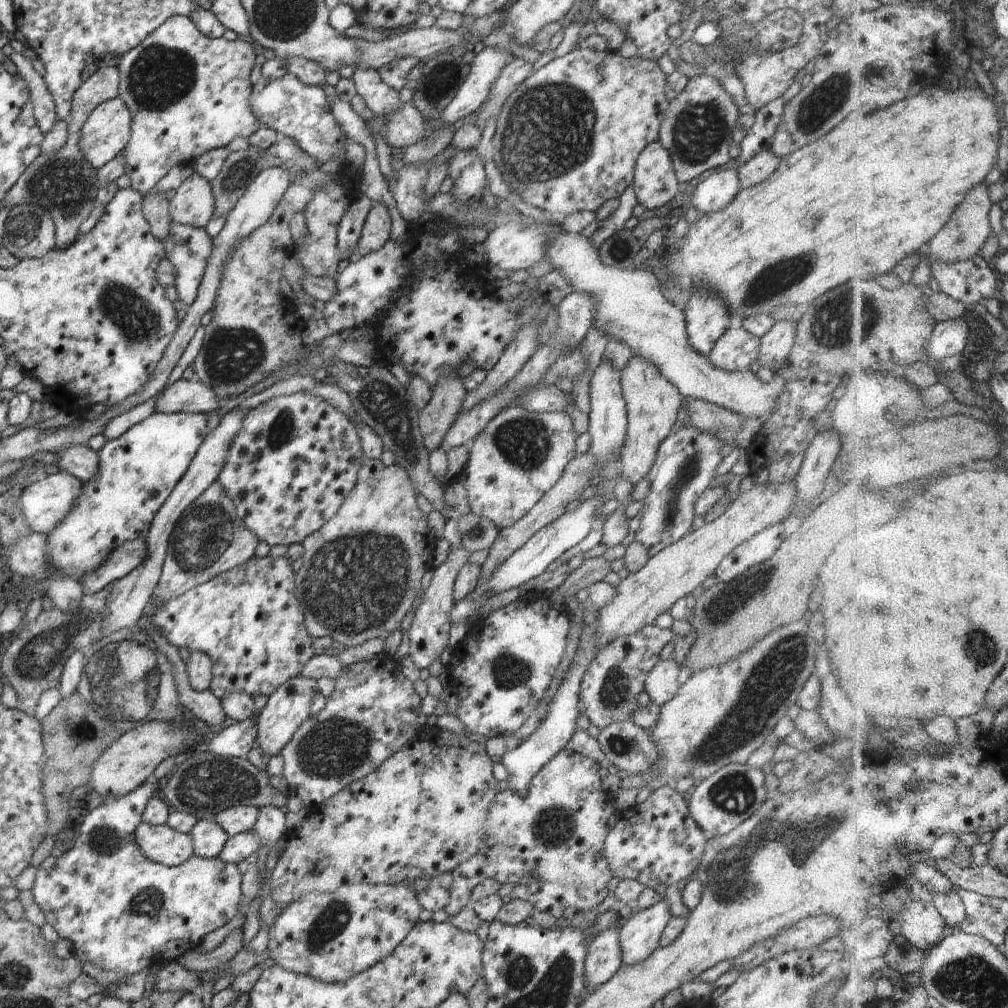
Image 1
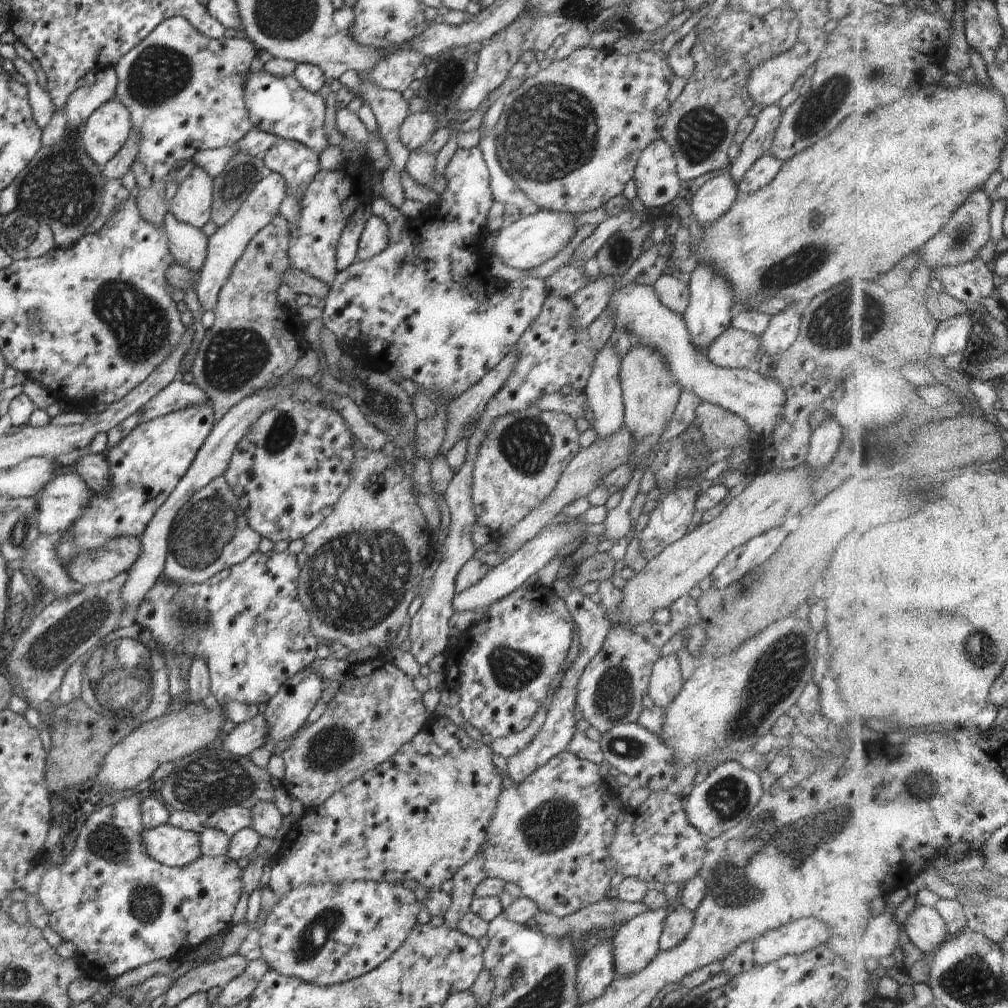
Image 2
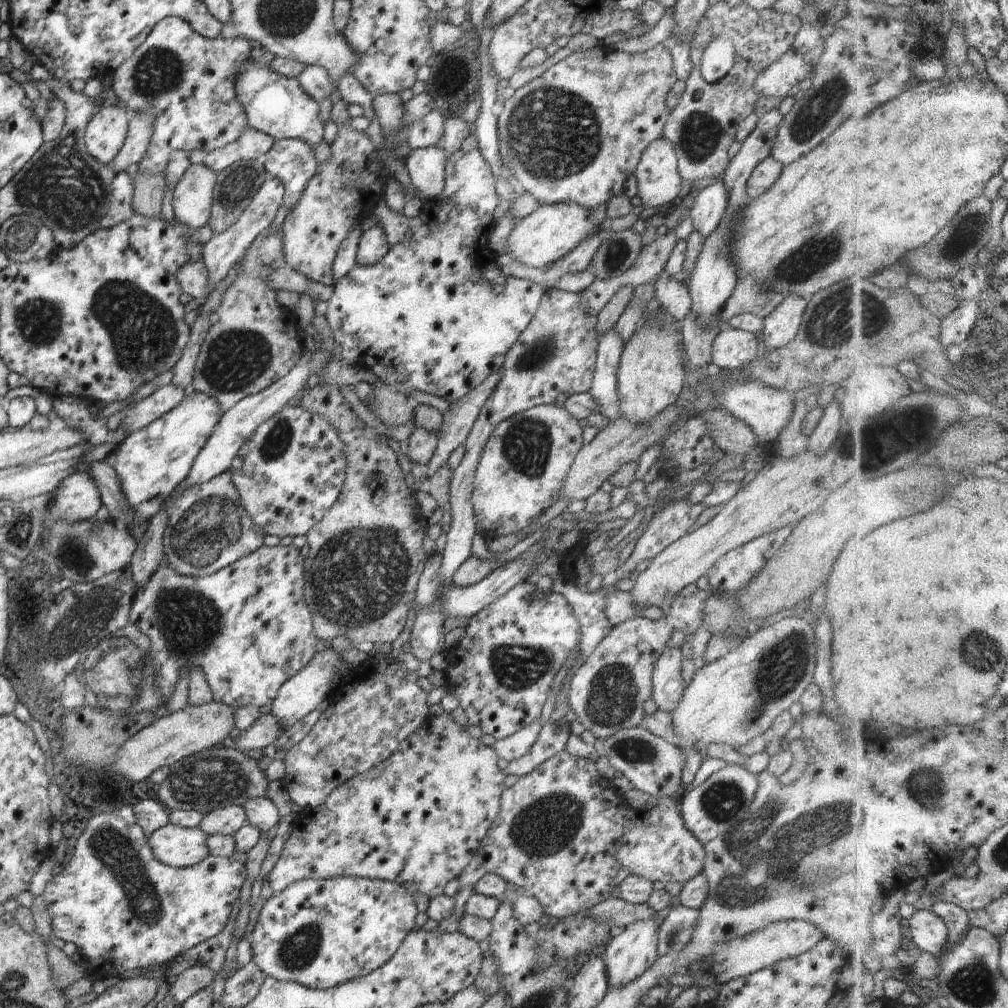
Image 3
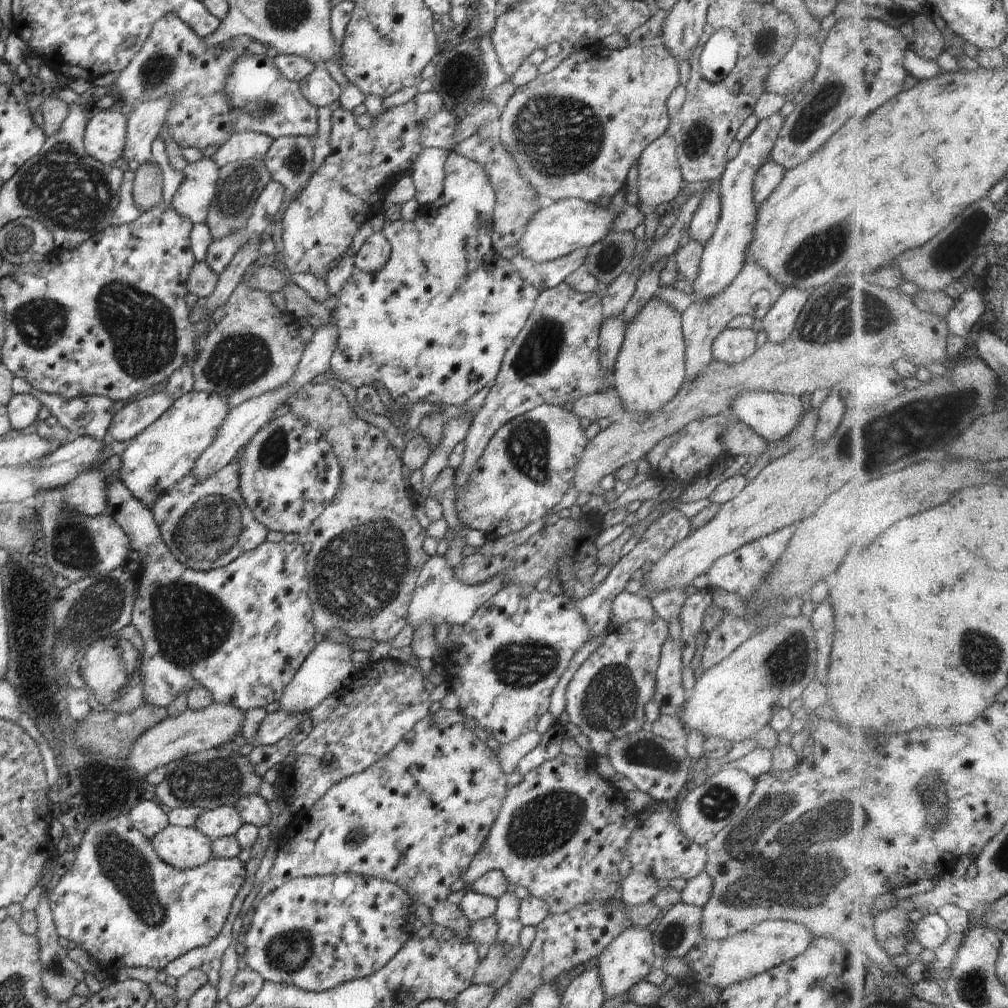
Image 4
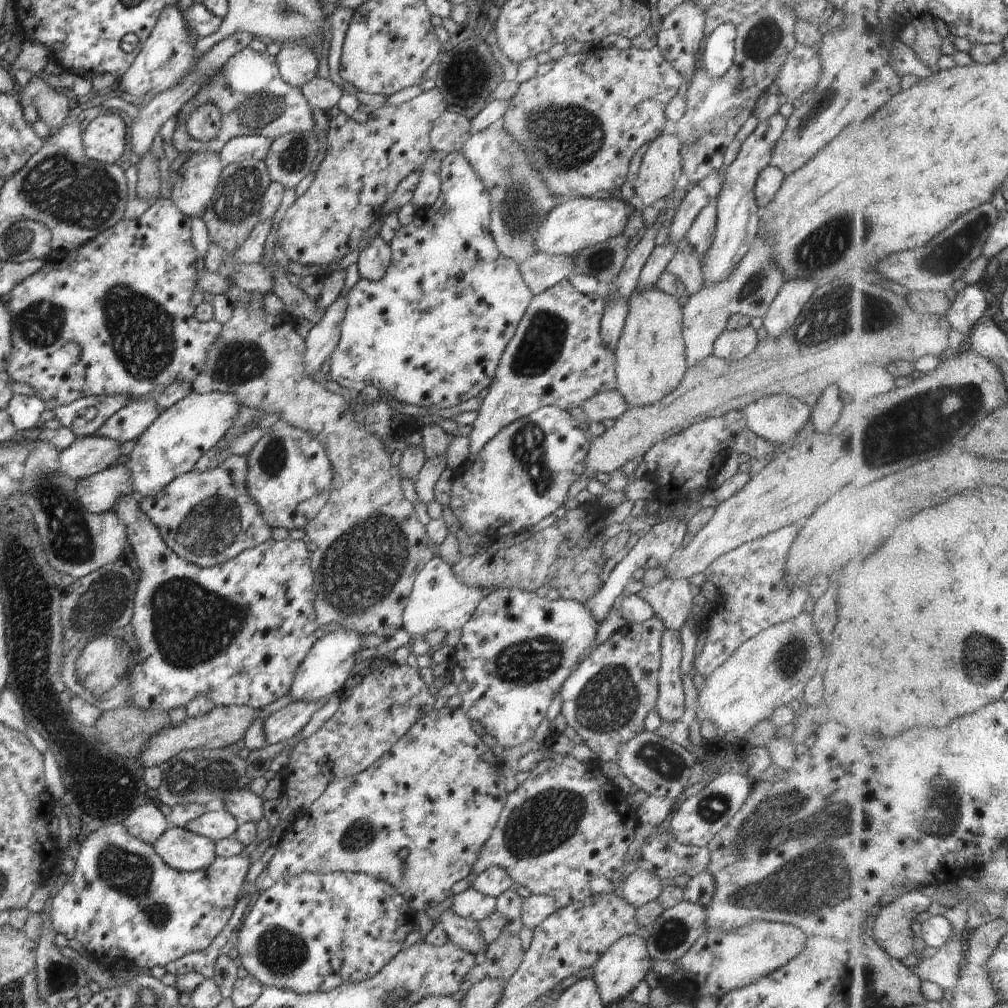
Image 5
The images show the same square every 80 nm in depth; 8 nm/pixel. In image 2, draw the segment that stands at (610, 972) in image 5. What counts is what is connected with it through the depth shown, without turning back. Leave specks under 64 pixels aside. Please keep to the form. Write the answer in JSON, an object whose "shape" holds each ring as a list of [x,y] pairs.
{"shape":[[[664,909],[646,911],[615,931],[611,942],[615,976],[643,971],[660,951],[659,938],[666,920]]]}

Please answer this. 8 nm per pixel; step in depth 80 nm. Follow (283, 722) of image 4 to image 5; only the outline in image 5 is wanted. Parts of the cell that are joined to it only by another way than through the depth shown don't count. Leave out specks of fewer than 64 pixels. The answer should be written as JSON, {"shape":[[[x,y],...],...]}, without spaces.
{"shape":[[[327,698],[315,701],[292,701],[286,707],[271,715],[266,714],[263,729],[268,745],[283,743],[297,736],[310,722],[312,714],[326,704]]]}

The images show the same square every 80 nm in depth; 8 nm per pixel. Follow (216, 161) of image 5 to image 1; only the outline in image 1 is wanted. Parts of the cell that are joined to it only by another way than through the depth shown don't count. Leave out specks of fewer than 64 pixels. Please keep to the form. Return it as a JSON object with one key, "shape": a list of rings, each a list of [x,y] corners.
{"shape":[[[196,172],[182,182],[169,201],[169,213],[174,222],[203,229],[213,217],[214,209],[211,183]]]}

